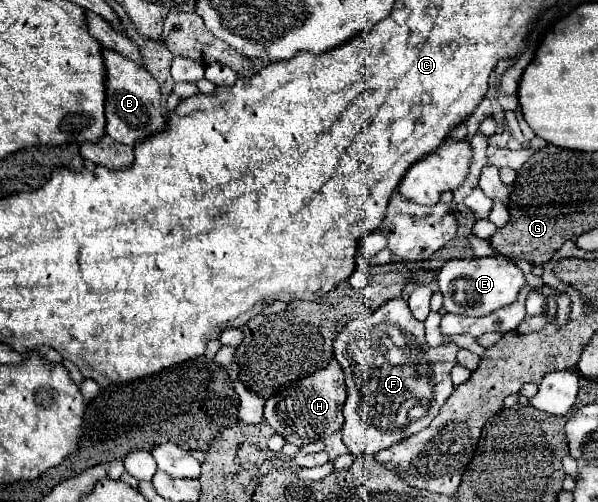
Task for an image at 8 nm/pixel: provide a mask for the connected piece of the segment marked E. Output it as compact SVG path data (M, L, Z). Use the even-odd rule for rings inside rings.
M503 256L493 258L471 258L471 260L449 260L437 276L439 290L443 292L443 308L451 314L465 316L487 316L503 306L509 306L517 300L519 288L523 286L525 276L519 266Z

